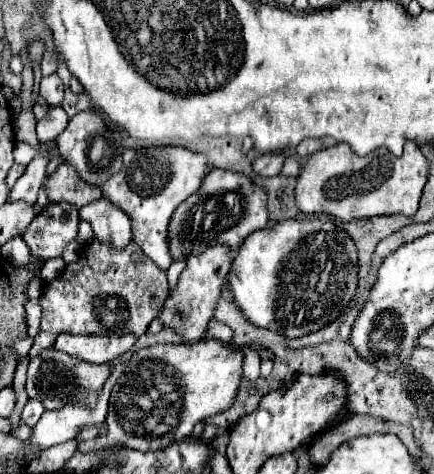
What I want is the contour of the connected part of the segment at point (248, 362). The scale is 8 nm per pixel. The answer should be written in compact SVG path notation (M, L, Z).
M241 347L243 353L243 375L251 381L255 381L261 373L261 357L253 347Z

